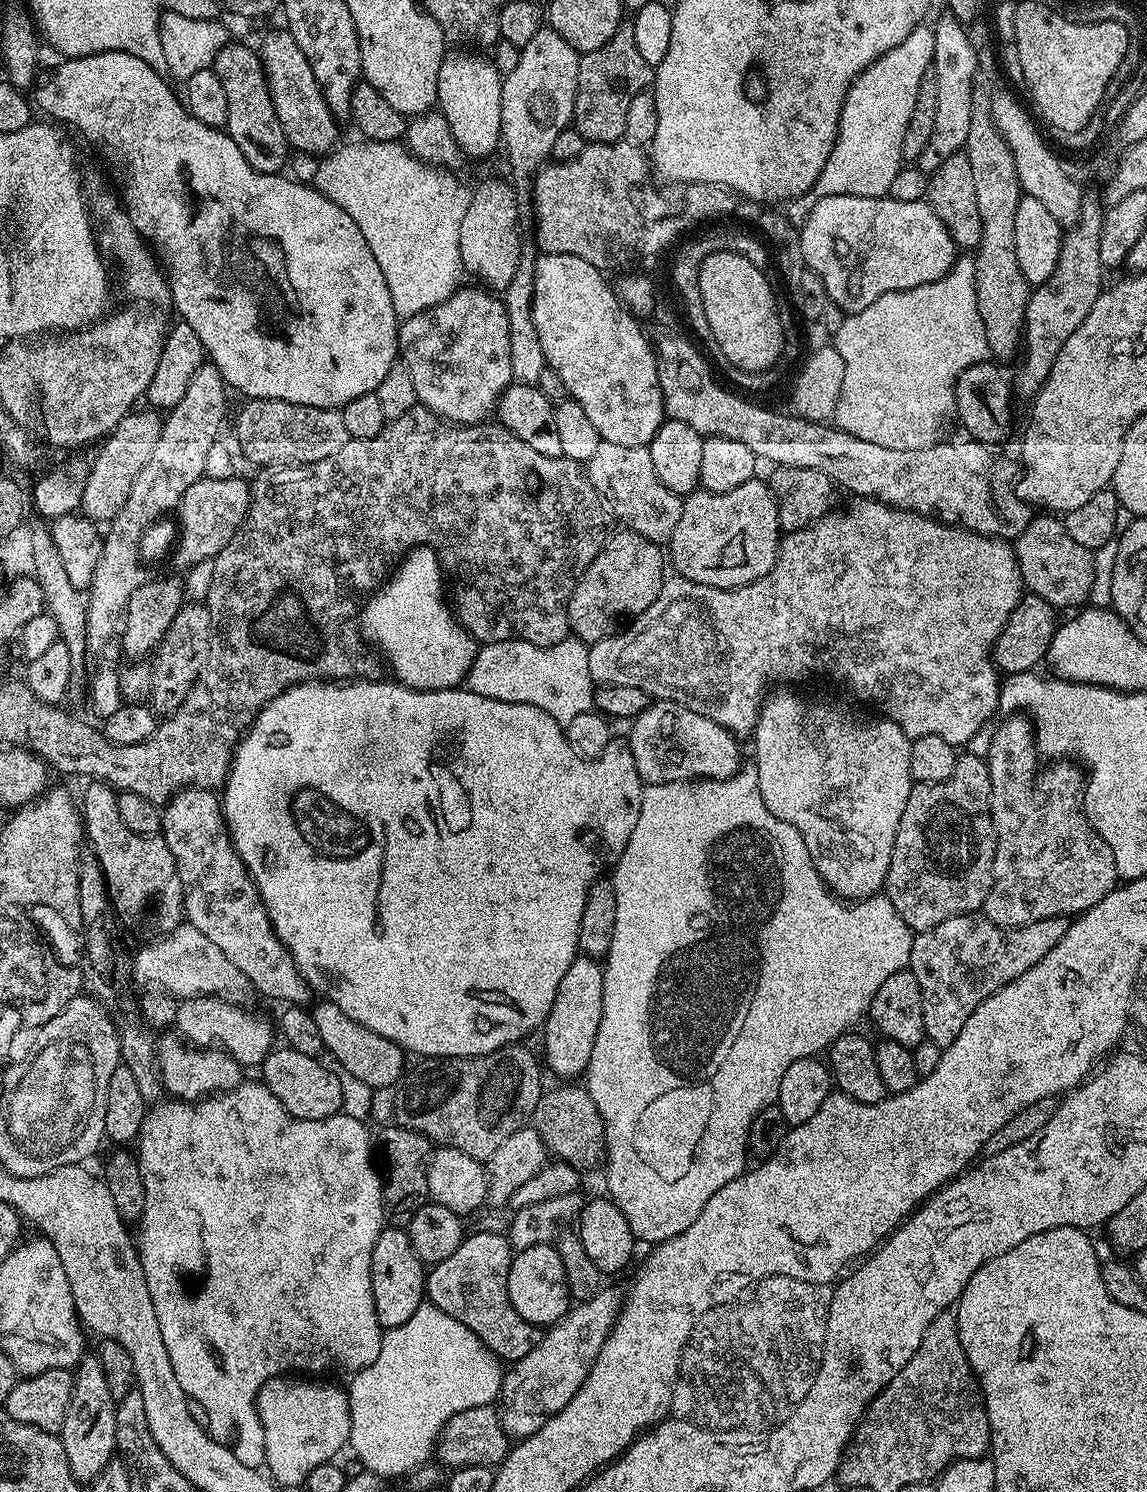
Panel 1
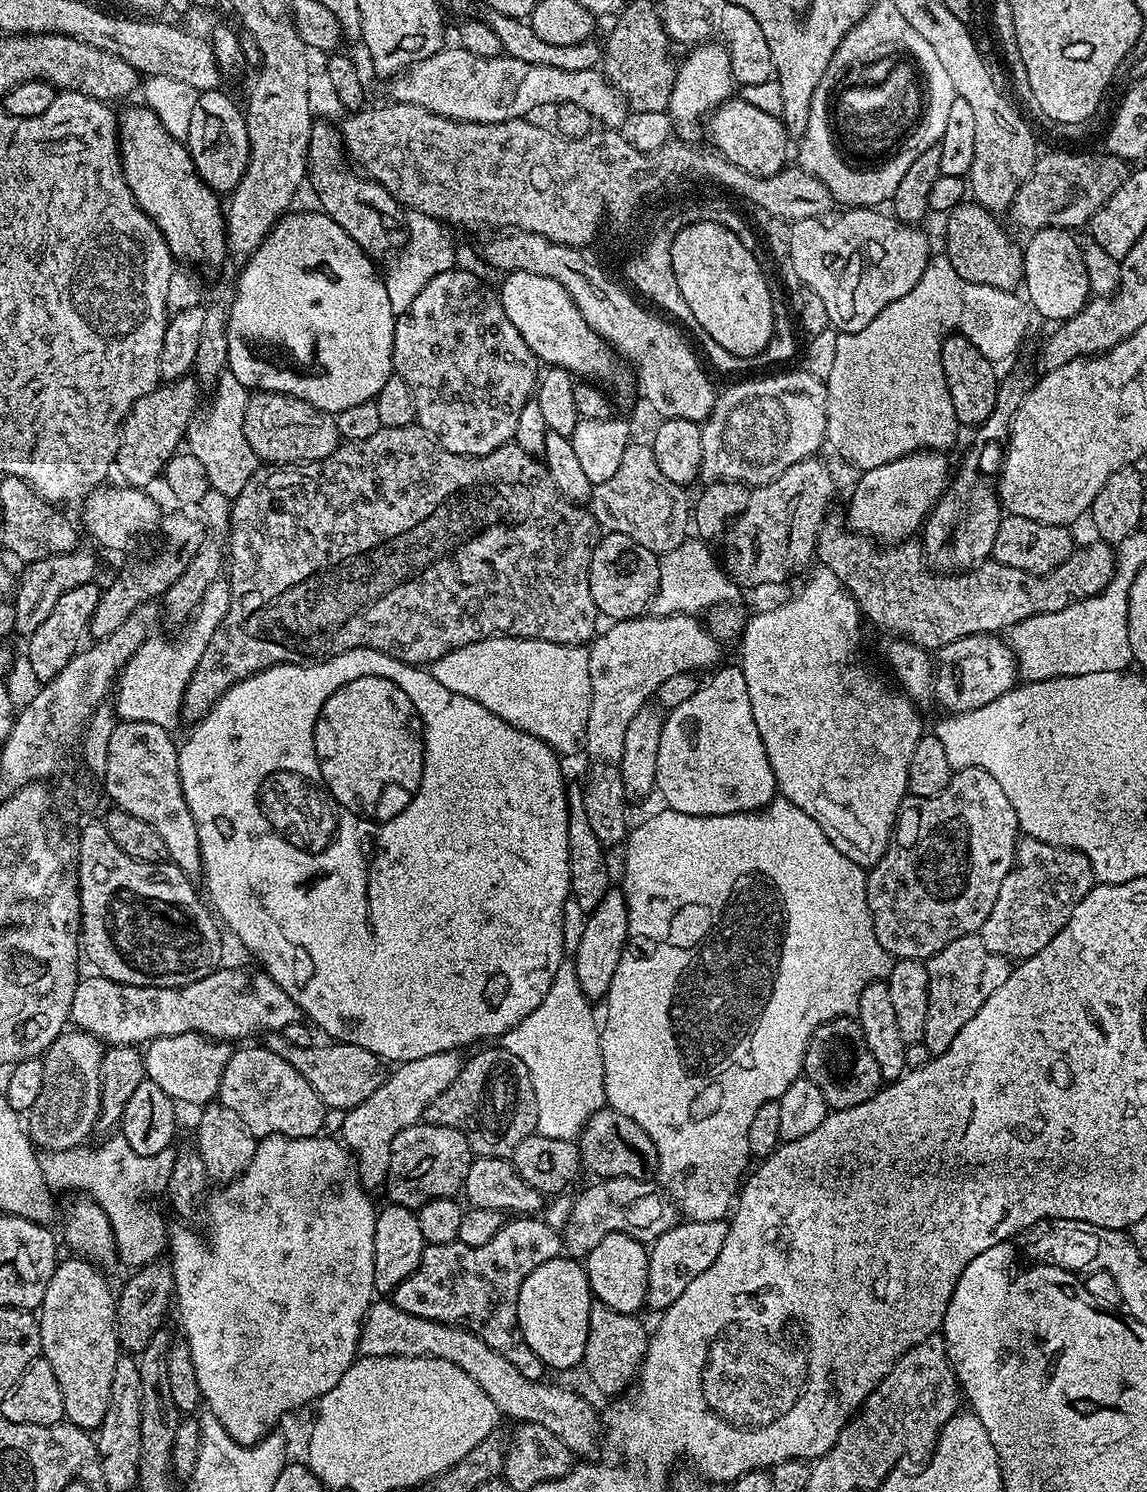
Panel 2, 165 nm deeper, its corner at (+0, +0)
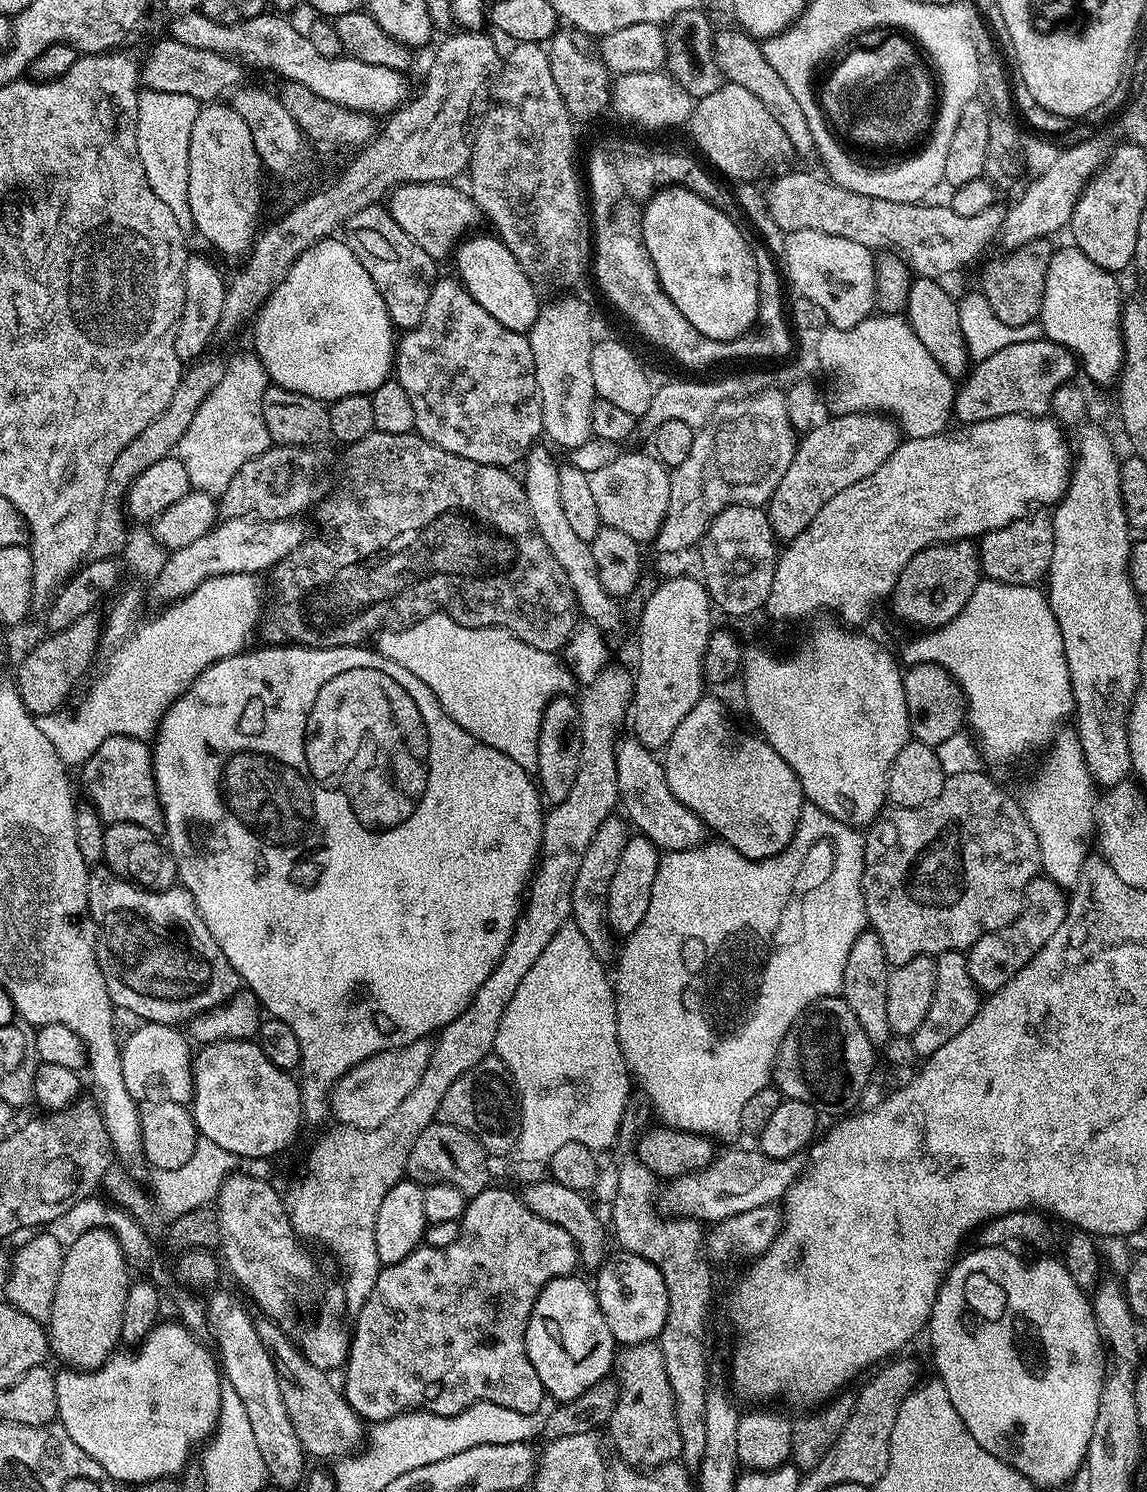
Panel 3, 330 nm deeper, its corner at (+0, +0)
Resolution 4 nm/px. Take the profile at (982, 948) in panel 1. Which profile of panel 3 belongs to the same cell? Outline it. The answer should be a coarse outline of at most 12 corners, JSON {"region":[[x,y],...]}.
{"region":[[963,951],[935,957],[930,1010],[910,1039],[942,1050],[978,1014],[981,989]]}

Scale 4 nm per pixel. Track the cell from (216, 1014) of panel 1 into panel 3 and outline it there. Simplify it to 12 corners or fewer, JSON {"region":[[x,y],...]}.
{"region":[[144,1022],[119,1045],[137,1102],[191,1105],[194,1048]]}

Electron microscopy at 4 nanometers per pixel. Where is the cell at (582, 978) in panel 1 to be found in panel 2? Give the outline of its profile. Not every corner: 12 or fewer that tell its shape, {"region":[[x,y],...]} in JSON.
{"region":[[624,893],[587,913],[571,961],[589,998],[607,997],[628,937]]}

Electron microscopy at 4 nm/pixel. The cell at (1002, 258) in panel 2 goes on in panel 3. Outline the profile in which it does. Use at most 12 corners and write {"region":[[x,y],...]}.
{"region":[[1051,239],[1031,240],[984,272],[982,294],[1006,326],[1042,310]]}

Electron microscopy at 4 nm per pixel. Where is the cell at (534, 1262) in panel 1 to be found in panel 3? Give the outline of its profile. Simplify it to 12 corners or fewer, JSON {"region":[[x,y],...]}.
{"region":[[554,1278],[526,1350],[545,1393],[573,1400],[613,1371],[593,1285]]}

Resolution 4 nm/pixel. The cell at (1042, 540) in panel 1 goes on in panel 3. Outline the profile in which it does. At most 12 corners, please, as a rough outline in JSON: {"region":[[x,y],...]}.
{"region":[[1036,510],[979,537],[980,571],[1039,585],[1054,554]]}

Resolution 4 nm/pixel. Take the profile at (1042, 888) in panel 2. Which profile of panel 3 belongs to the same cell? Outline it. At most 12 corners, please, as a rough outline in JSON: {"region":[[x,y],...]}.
{"region":[[1037,878],[1024,910],[967,949],[991,994],[1050,942],[1068,913],[1059,883]]}

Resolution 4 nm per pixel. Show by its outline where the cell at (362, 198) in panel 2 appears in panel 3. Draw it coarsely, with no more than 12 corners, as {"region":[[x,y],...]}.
{"region":[[387,207],[342,226],[393,325],[418,326],[438,279]]}

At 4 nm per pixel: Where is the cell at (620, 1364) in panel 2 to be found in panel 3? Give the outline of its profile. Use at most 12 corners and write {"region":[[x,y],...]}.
{"region":[[659,1343],[621,1347],[606,1427],[619,1459],[679,1461]]}

